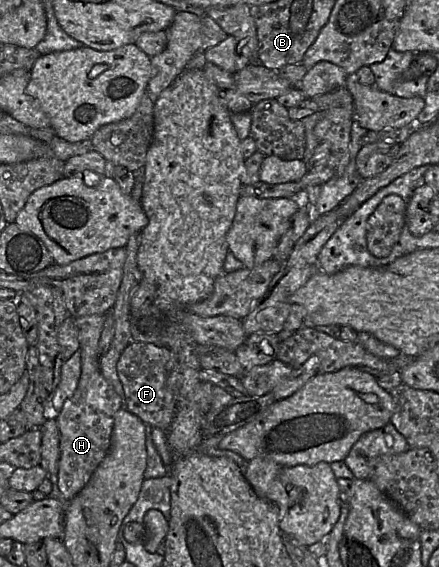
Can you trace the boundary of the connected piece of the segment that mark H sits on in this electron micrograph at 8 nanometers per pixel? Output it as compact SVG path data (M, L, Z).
M90 315L74 319L78 330L81 353L81 376L73 395L55 415L59 429L60 458L58 462L58 489L69 502L88 483L103 461L111 446L115 414L124 406L124 399L117 394L100 370L99 339L105 315Z

